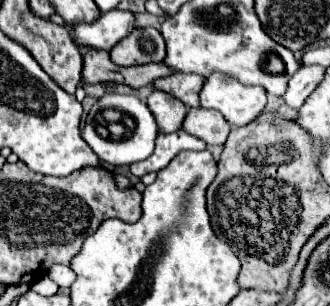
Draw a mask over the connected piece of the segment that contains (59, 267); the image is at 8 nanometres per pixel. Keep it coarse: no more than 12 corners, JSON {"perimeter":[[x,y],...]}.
{"perimeter":[[54,264],[48,278],[60,288],[70,288],[76,274],[64,264]]}

